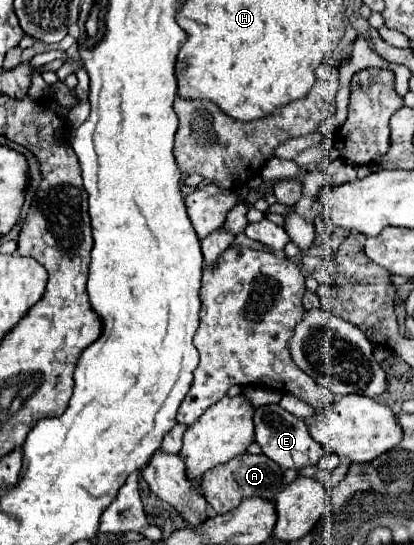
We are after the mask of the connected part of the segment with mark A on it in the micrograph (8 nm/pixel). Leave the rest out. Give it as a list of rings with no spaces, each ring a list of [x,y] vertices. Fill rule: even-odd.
[[[238,455],[232,461],[224,463],[224,465],[216,465],[210,471],[206,471],[202,475],[202,495],[206,497],[208,505],[216,511],[216,513],[228,513],[232,509],[238,507],[238,503],[242,501],[242,497],[262,497],[262,499],[274,499],[280,489],[284,487],[282,481],[282,469],[268,459],[266,455]]]

